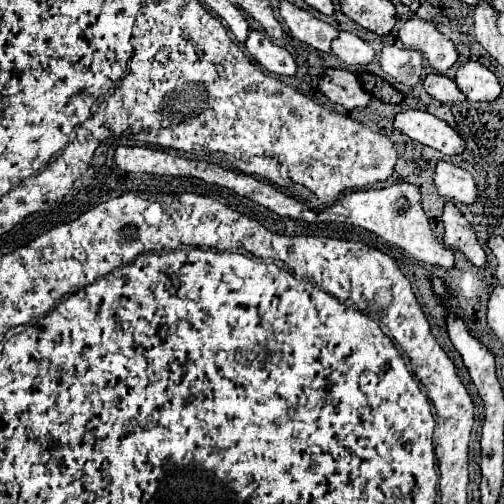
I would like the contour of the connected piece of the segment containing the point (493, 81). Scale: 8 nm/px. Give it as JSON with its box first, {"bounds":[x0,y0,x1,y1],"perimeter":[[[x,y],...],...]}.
{"bounds":[455,60,501,102],"perimeter":[[[477,60],[461,64],[455,82],[471,102],[491,102],[501,94],[501,86],[495,74]]]}

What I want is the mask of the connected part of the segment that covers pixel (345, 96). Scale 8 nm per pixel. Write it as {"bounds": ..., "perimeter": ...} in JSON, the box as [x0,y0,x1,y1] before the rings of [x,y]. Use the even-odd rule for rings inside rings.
{"bounds":[319,68,371,110],"perimeter":[[[327,68],[319,80],[319,90],[331,100],[341,104],[347,110],[353,110],[357,106],[367,106],[371,100],[371,94],[361,88],[357,76],[347,70],[339,68]]]}

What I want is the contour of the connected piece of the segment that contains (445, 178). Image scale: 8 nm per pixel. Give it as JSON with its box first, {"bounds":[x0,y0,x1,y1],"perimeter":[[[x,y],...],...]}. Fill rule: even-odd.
{"bounds":[433,160,477,204],"perimeter":[[[439,160],[435,166],[433,182],[435,182],[435,188],[439,190],[441,196],[453,198],[455,202],[473,204],[473,200],[477,196],[473,176],[467,170],[459,168],[455,164],[447,164],[443,160]]]}

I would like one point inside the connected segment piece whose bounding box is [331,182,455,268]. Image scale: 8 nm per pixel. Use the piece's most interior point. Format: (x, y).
(394, 213)

